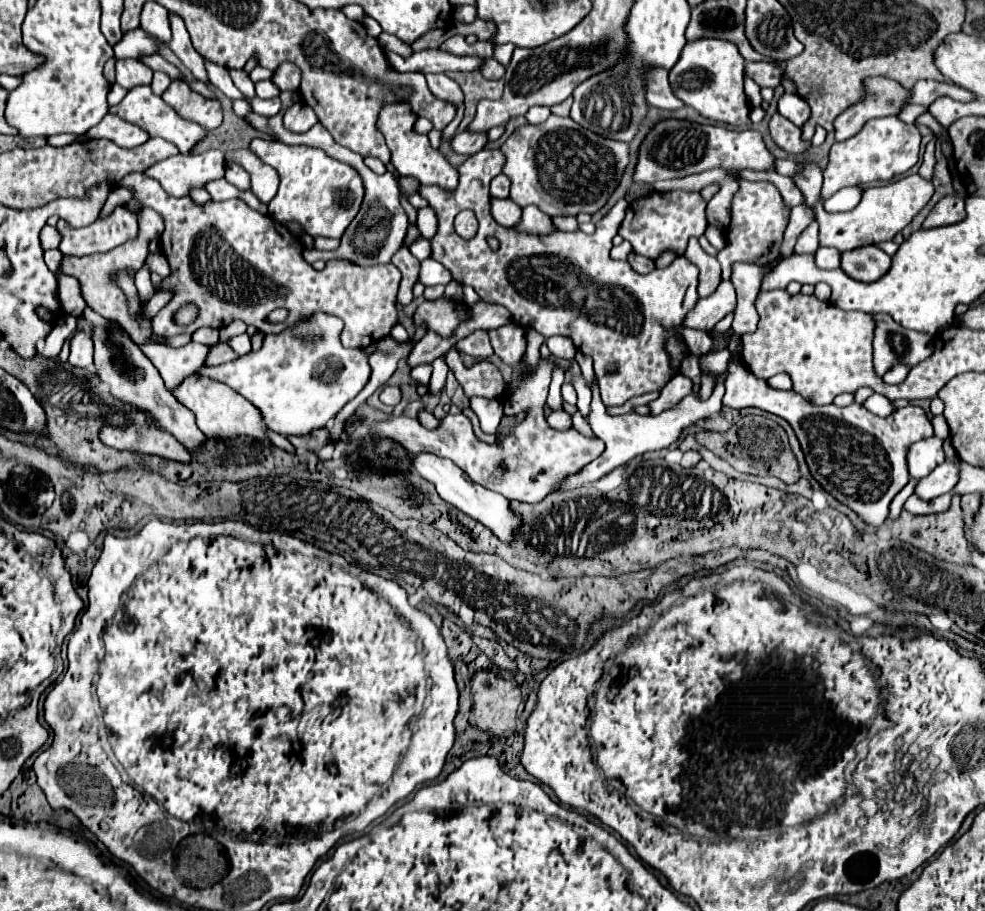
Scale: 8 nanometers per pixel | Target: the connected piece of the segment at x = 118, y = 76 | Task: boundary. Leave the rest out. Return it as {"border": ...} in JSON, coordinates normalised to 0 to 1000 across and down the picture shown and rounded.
{"border":[[[121,65],[117,71],[117,91],[123,95],[139,95],[153,91],[153,76],[139,65]]]}

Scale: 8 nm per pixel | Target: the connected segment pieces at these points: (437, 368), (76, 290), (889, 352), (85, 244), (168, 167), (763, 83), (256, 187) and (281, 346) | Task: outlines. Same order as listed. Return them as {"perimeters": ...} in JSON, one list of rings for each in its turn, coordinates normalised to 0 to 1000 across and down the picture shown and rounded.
{"perimeters":[[[[448,390],[448,392],[442,394],[438,401],[440,403],[440,406],[436,419],[436,429],[442,432],[446,430],[446,427],[448,427],[448,425],[451,425],[456,404],[452,397],[451,390]]],[[[68,302],[60,304],[60,326],[62,326],[64,341],[68,346],[82,346],[88,335],[84,330],[80,306],[76,306],[76,304],[68,304]]],[[[888,346],[890,363],[886,372],[886,403],[888,409],[901,409],[907,401],[917,398],[929,403],[947,387],[945,370],[917,361],[903,346]]],[[[119,227],[113,238],[101,240],[90,249],[72,251],[66,243],[60,243],[58,251],[64,258],[60,276],[64,280],[76,282],[92,280],[98,276],[113,276],[129,265],[135,265],[141,256],[137,236],[129,234],[125,227]]],[[[220,164],[196,172],[172,172],[147,188],[149,194],[163,201],[176,216],[190,216],[196,205],[208,205],[212,199],[228,194],[228,175]]],[[[758,69],[756,82],[762,85],[771,95],[789,95],[793,91],[795,78],[783,69]]],[[[239,164],[237,168],[228,168],[228,175],[245,181],[255,192],[255,210],[261,214],[263,221],[273,223],[279,216],[283,194],[279,186],[267,181],[263,172],[259,172],[259,168],[255,168],[253,164]]],[[[322,344],[316,352],[312,352],[310,357],[310,366],[328,366],[328,374],[324,377],[306,377],[302,372],[304,363],[287,363],[281,368],[269,368],[267,379],[263,385],[253,385],[251,390],[245,390],[237,396],[224,398],[224,401],[204,401],[196,412],[202,414],[212,414],[218,416],[222,420],[232,423],[237,429],[245,431],[249,438],[253,438],[259,447],[263,447],[263,451],[267,453],[267,462],[269,467],[283,475],[283,477],[312,477],[318,471],[330,469],[332,462],[336,462],[350,442],[354,442],[375,418],[375,409],[377,403],[373,398],[373,390],[366,383],[350,383],[344,374],[344,363],[346,363],[348,355],[338,348],[338,346],[330,346],[330,344]]]]}

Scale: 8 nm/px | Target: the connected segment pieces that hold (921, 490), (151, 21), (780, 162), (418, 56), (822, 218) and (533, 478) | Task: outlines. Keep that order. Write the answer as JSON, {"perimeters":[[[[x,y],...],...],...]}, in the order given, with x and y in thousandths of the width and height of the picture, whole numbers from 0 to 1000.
{"perimeters":[[[[957,508],[949,513],[941,524],[931,528],[929,543],[937,550],[945,550],[957,541],[963,541],[965,532],[970,532],[970,510]]],[[[147,3],[143,12],[143,32],[147,32],[157,43],[170,47],[174,45],[174,32],[172,32],[172,12],[159,3]]],[[[789,175],[787,177],[787,186],[791,188],[791,190],[795,190],[795,192],[811,192],[813,190],[813,183],[807,179],[807,177],[803,177],[803,175]]],[[[431,54],[409,65],[401,58],[393,58],[393,65],[401,78],[427,78],[427,80],[452,80],[452,78],[482,78],[488,74],[486,63],[464,63],[448,54]]],[[[819,179],[815,181],[815,192],[805,194],[815,207],[817,223],[827,225],[829,234],[829,245],[831,245],[831,269],[836,271],[848,271],[852,276],[862,276],[868,271],[884,269],[884,267],[894,267],[907,262],[909,256],[913,256],[925,240],[941,225],[941,221],[947,214],[947,203],[945,199],[939,199],[935,192],[921,192],[917,196],[911,196],[907,201],[901,201],[896,205],[880,205],[876,207],[874,221],[866,232],[860,234],[838,234],[836,232],[836,220],[834,218],[834,205],[836,201],[835,187]]],[[[557,390],[555,394],[547,394],[543,403],[535,403],[531,398],[521,403],[521,407],[527,412],[527,418],[519,436],[515,438],[513,456],[535,451],[535,460],[527,464],[519,477],[511,480],[509,484],[503,484],[501,488],[494,488],[482,480],[478,462],[470,453],[454,456],[446,471],[431,471],[423,460],[407,456],[397,462],[383,464],[377,471],[377,475],[405,484],[417,497],[442,497],[444,502],[458,504],[462,510],[472,515],[482,530],[492,532],[498,539],[511,541],[519,550],[521,548],[535,550],[535,552],[549,550],[555,541],[563,537],[565,528],[570,528],[578,519],[586,519],[592,510],[606,504],[614,493],[610,488],[610,482],[592,480],[584,471],[565,473],[565,471],[559,471],[557,464],[553,462],[551,447],[553,447],[555,427],[559,420],[559,409],[565,401],[570,405],[580,405],[578,394],[568,394],[563,390]]]]}

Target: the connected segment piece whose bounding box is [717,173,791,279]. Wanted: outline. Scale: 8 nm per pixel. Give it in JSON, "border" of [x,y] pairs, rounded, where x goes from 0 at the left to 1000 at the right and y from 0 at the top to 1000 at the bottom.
{"border":[[[740,190],[740,192],[750,201],[750,207],[742,221],[742,245],[736,251],[736,271],[728,278],[728,284],[734,295],[734,304],[738,306],[742,300],[742,291],[746,286],[779,291],[787,282],[791,282],[791,271],[795,267],[795,256],[803,234],[803,227],[799,227],[791,207],[785,201],[758,199],[752,196],[748,190]]]}

